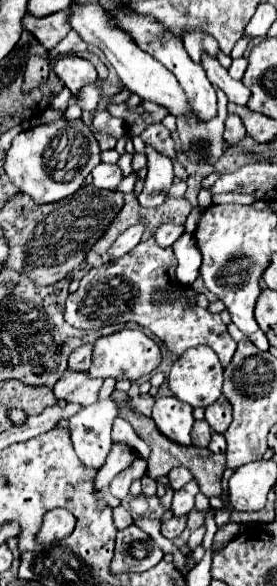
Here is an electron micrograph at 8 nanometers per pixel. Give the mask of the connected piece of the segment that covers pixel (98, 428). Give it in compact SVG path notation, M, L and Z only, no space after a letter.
M115 397L101 399L83 407L69 419L75 453L87 467L101 467L113 445L111 429L119 417L119 401Z

